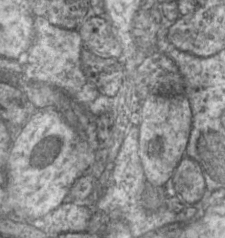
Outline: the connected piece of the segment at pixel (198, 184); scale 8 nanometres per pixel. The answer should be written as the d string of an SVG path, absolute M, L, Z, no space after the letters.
M184 156L171 179L175 193L189 205L197 205L206 192L206 185L200 166L193 159Z

